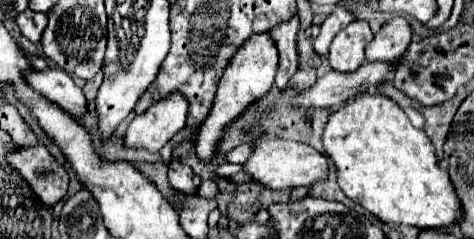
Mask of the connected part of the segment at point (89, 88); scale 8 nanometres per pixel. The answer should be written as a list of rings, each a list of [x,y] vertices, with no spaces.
[[[100,71],[94,79],[90,79],[90,81],[86,83],[86,87],[84,87],[84,95],[86,95],[86,99],[88,99],[88,101],[94,101],[94,99],[96,99],[96,93],[98,93],[98,89],[100,89],[102,81],[104,81],[104,73]]]

